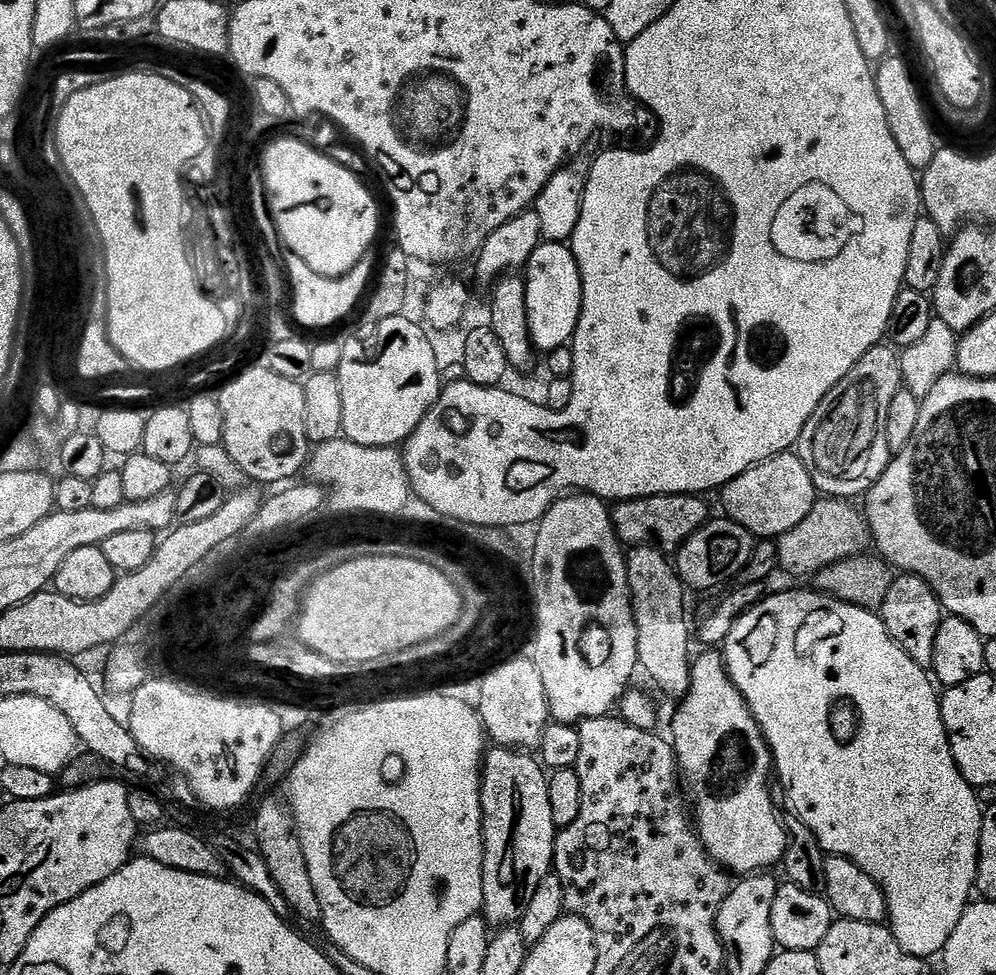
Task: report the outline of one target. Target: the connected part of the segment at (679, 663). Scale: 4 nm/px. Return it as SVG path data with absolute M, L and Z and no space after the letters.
M636 546L627 553L628 585L632 591L632 613L638 630L638 664L668 696L682 698L692 677L692 660L688 656L690 624L684 621L686 585L673 561L657 548Z

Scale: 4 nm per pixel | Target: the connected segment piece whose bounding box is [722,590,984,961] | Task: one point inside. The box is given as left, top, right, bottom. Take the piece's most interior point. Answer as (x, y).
(853, 723)

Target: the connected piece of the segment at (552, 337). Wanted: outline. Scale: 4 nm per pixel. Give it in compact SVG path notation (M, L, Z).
M542 242L526 265L526 310L530 318L532 345L537 353L557 352L576 333L582 310L582 278L578 262L567 243Z

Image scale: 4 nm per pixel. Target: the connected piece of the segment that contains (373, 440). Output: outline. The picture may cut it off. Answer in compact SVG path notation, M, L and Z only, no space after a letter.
M401 314L398 316L386 318L374 330L372 336L364 340L357 340L355 338L349 339L344 344L342 350L342 362L335 370L338 378L338 386L342 386L342 426L344 427L342 436L343 439L350 442L358 442L358 446L370 446L371 448L396 448L403 445L414 434L414 430L422 422L422 418L426 418L426 414L434 406L434 402L440 396L442 387L441 381L441 361L436 361L436 348L432 345L432 340L415 324L414 321L408 317L408 314Z

